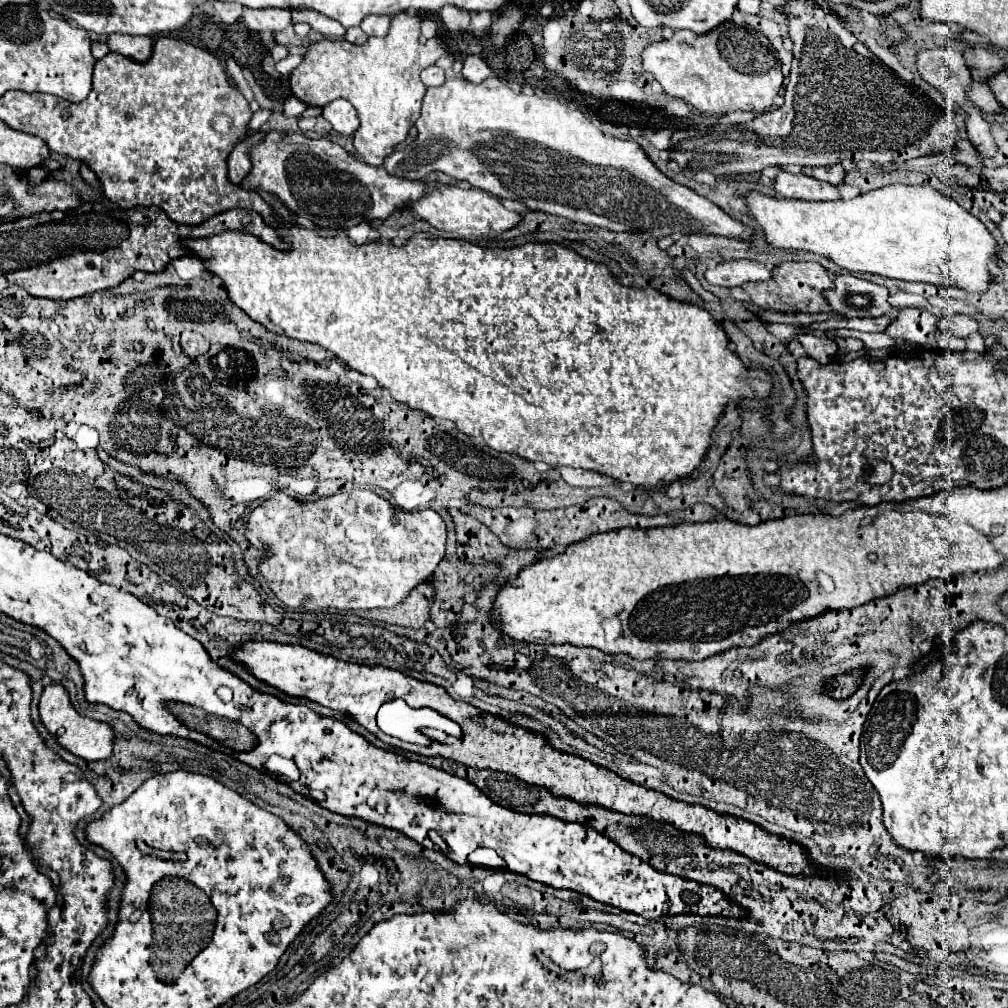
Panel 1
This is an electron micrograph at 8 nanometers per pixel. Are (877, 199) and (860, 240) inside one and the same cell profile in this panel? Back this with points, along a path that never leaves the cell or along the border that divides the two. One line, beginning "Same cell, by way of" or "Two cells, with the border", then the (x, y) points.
Same cell, by way of (869, 218)

